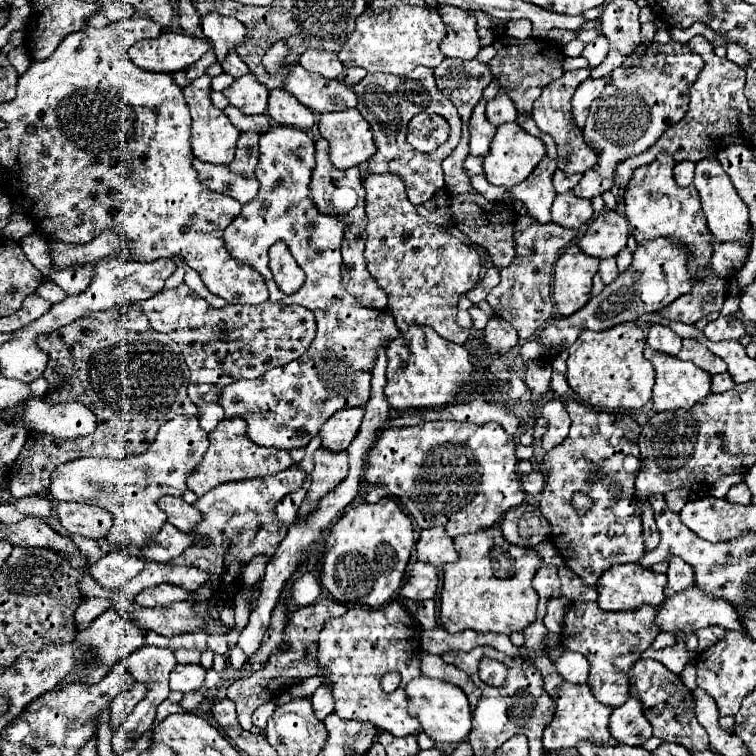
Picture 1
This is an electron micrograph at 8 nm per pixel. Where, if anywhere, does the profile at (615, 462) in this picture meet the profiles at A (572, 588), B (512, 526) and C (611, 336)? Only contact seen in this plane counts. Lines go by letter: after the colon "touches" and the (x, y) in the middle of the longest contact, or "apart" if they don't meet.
A: touches (579, 576)
B: touches (547, 521)
C: touches (596, 408)

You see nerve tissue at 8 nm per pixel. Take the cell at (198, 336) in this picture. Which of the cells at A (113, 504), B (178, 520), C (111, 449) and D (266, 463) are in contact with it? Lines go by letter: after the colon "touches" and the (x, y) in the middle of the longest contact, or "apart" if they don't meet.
A: touches (200, 425)
B: apart
C: touches (155, 329)
D: touches (215, 426)

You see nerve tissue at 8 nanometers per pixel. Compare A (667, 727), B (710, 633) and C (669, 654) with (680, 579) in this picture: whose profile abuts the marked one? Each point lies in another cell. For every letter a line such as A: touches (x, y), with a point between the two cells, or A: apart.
A: apart
B: apart
C: apart

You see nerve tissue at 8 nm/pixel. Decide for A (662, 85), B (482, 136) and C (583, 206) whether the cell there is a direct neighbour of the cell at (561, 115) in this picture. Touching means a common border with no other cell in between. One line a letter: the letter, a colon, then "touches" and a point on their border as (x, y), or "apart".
A: touches (592, 148)
B: apart
C: apart

